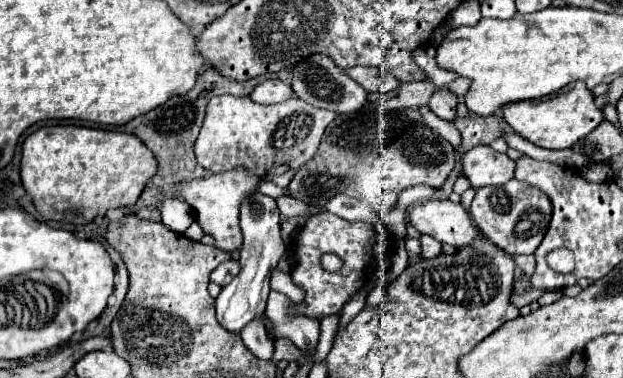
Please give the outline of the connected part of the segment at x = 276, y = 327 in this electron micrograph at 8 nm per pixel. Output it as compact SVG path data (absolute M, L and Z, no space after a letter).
M270 290L266 318L270 320L268 332L274 338L288 338L300 350L314 350L320 334L320 321L294 312L294 302L276 290Z

